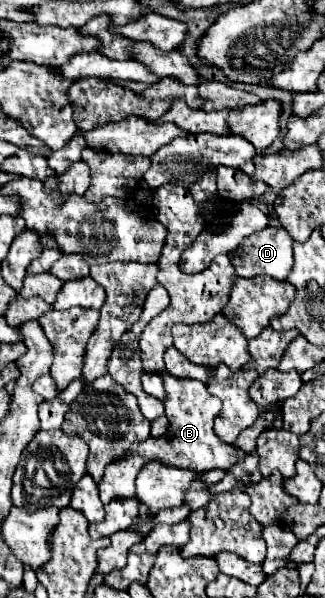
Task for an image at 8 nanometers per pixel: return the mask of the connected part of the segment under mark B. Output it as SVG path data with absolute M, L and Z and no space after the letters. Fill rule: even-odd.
M167 374L163 378L167 400L163 405L169 426L166 433L159 438L149 438L145 442L137 442L131 450L105 468L105 476L99 482L99 496L103 504L109 504L113 498L131 498L135 494L135 478L143 470L147 462L159 460L165 466L185 468L195 472L207 472L213 468L231 468L239 460L245 458L245 452L233 444L225 444L213 432L213 416L221 412L221 400L207 392L207 386L199 380L179 380ZM173 406L173 408L171 408Z

